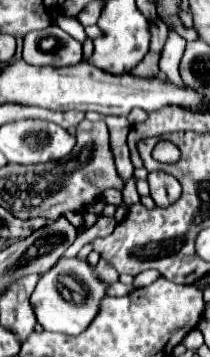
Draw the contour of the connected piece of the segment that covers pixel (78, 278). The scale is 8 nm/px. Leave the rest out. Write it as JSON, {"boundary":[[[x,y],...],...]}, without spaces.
{"boundary":[[[62,258],[52,270],[48,270],[38,280],[38,286],[30,300],[34,306],[36,318],[44,330],[76,336],[84,328],[88,328],[88,324],[92,322],[92,316],[96,316],[96,308],[104,298],[104,288],[106,286],[96,278],[94,268],[90,268],[86,260]]]}

